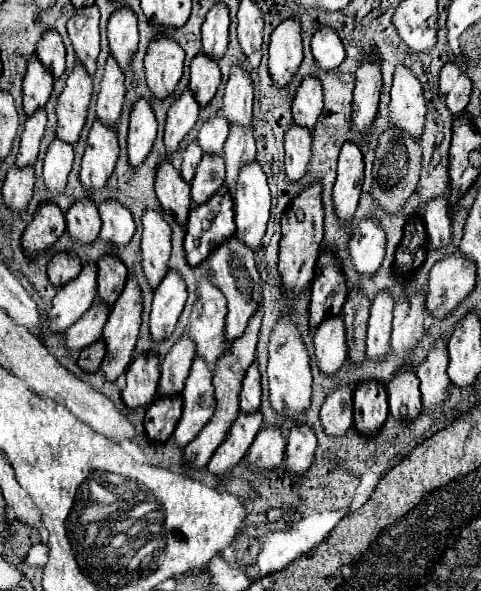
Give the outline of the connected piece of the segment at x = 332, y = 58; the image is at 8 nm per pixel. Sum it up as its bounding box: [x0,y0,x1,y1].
[312,28,344,72]

